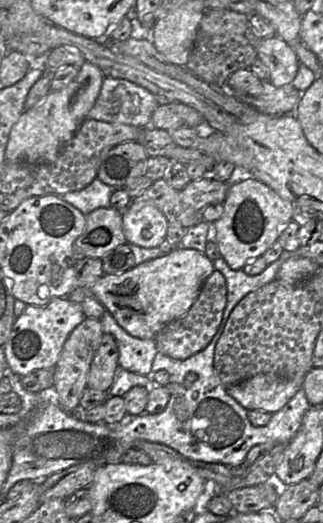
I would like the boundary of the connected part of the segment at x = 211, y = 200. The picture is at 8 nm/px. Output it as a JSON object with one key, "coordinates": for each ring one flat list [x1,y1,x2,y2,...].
{"coordinates":[[236,166,229,182,208,177,191,181,180,190,182,201,186,205,202,211,209,204,223,203,230,185,247,177,251,176,246,175,240,167]]}

